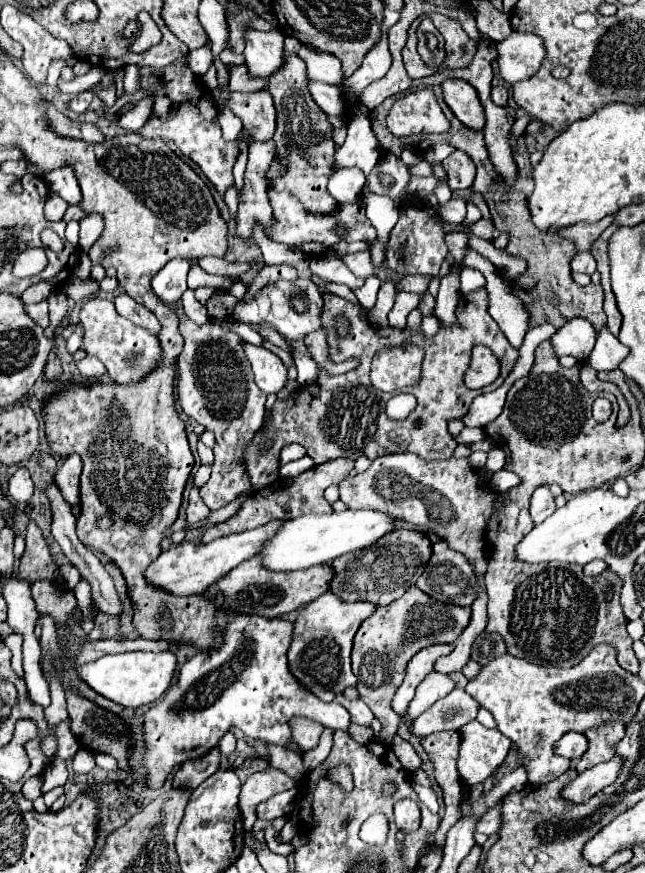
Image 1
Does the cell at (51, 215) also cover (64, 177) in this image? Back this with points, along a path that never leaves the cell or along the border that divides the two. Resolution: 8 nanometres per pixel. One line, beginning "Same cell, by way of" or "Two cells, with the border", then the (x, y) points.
Two cells, with the border (49, 192), (57, 193), (58, 195), (60, 195), (60, 197), (62, 197), (64, 201), (67, 201), (67, 204), (69, 204)

